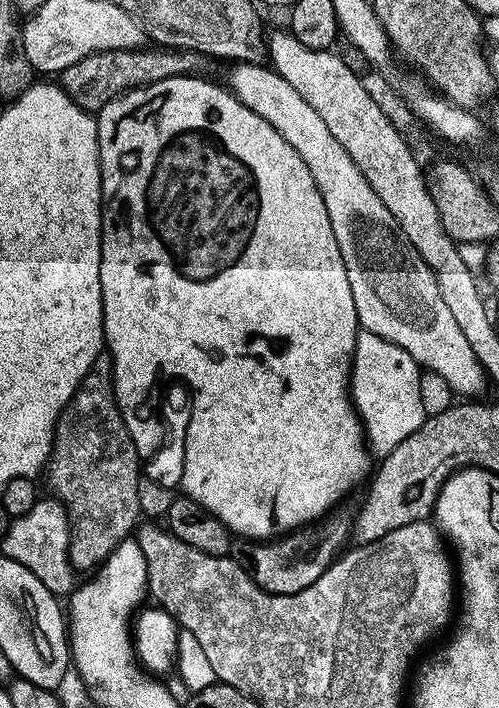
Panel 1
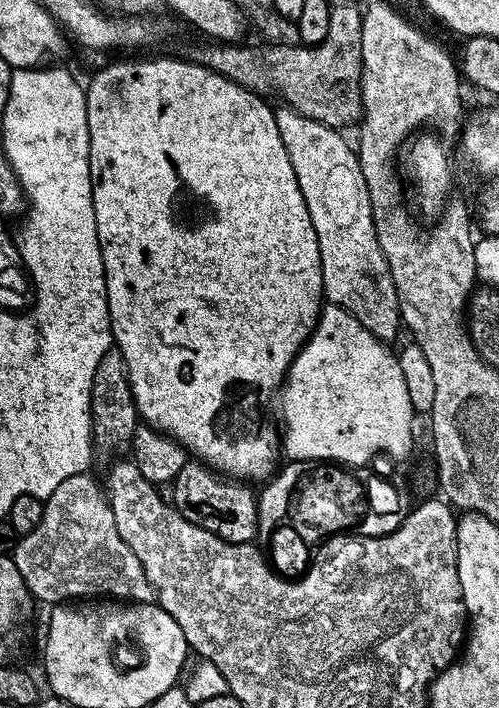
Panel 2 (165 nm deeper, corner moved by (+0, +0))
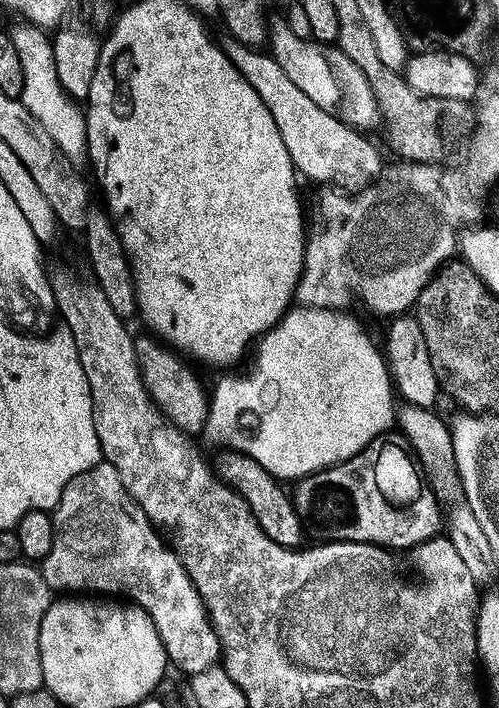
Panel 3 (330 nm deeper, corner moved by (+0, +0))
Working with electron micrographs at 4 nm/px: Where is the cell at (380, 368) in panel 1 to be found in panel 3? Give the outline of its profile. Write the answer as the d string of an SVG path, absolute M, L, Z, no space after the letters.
M293 306L269 332L259 337L255 345L256 357L252 360L252 369L245 376L224 376L216 384L216 389L210 392L210 415L207 420L206 435L212 444L225 440L229 449L242 452L245 456L254 458L268 473L280 482L295 482L302 476L309 476L312 472L320 472L323 468L330 468L334 464L349 460L357 456L372 440L379 440L385 435L388 427L394 424L394 385L388 375L388 361L381 349L364 333L364 328L349 313L334 308L312 308Z

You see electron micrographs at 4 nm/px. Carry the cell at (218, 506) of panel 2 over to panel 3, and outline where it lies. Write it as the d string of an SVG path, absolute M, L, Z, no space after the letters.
M224 450L224 453L214 460L214 471L225 484L230 485L248 503L258 526L262 526L264 533L274 538L274 542L287 548L305 543L304 528L300 525L302 516L296 511L293 499L289 493L288 496L284 493L285 487L275 477L271 476L258 462L254 462L254 458L235 450Z

